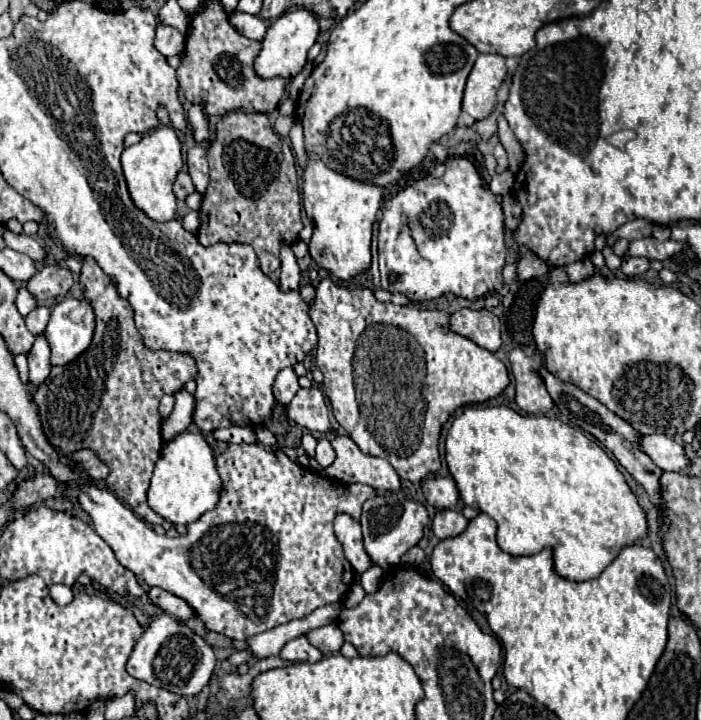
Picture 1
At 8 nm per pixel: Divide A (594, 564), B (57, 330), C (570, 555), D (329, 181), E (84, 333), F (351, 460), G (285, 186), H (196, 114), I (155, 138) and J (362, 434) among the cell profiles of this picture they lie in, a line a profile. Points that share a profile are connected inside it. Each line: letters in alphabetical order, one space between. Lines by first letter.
A C
B E
D
F
G
H
I
J

